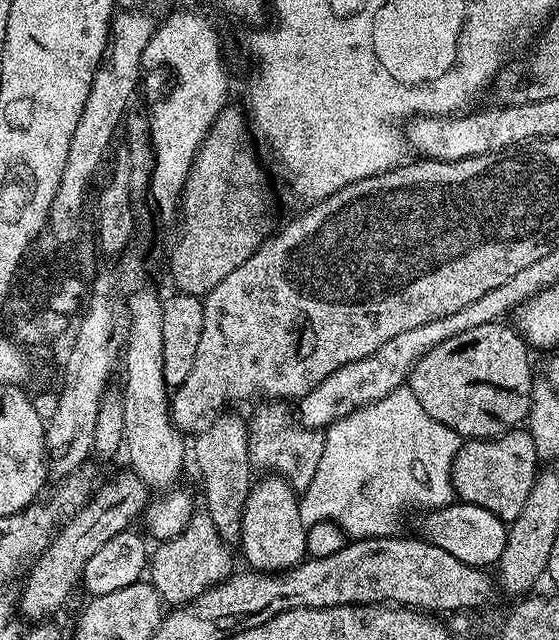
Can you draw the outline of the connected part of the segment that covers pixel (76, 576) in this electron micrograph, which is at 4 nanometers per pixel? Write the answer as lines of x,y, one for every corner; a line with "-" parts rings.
125,471
118,474
101,489
99,486
87,504
57,530
47,549
31,562
20,597
18,593
19,612
24,612
29,622
43,622
51,618
48,617
51,613
58,612
60,605
67,603
68,596
78,589
78,582
83,578
86,559
90,559
90,555
94,555
102,543
110,543
115,533
123,533
129,528
128,497
138,496
140,488
142,482
137,473

